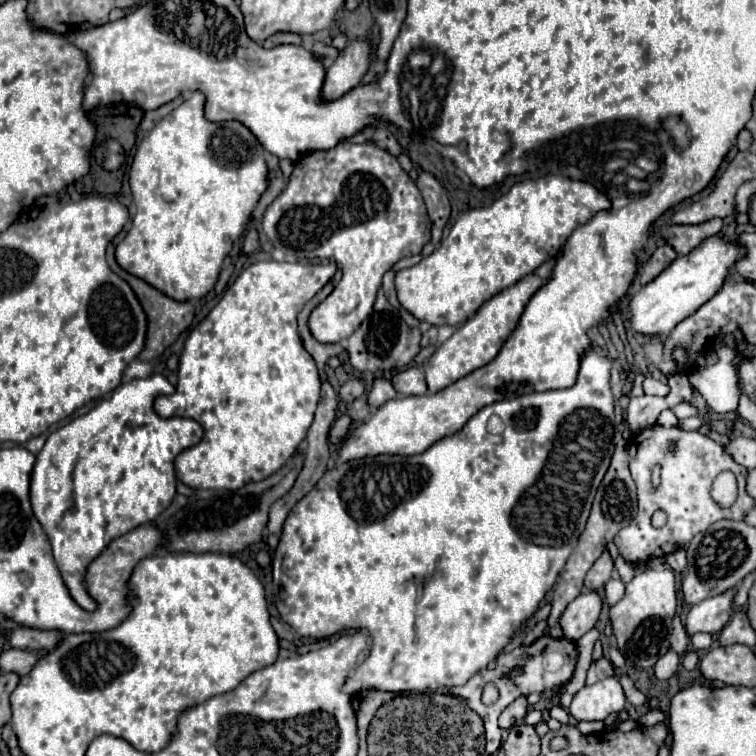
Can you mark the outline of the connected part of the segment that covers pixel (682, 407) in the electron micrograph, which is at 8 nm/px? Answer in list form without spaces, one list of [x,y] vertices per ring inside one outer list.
[[[681,402],[673,408],[673,414],[683,420],[683,418],[689,418],[689,416],[697,416],[697,406],[693,406],[691,402]]]

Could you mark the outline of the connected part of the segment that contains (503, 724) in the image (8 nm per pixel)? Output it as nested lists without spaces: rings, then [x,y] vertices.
[[[519,696],[515,702],[511,702],[499,716],[499,728],[505,730],[505,728],[511,728],[511,726],[519,724],[527,714],[527,706],[529,704],[527,704],[525,696]]]

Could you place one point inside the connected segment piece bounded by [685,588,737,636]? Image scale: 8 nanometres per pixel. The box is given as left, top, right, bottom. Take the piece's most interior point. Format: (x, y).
(711, 615)

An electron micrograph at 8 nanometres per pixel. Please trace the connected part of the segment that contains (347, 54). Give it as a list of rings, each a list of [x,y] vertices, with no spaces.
[[[365,40],[349,42],[345,50],[341,50],[335,62],[329,66],[321,88],[321,98],[331,102],[341,98],[349,90],[357,88],[369,68],[369,54],[371,54],[369,42]]]

